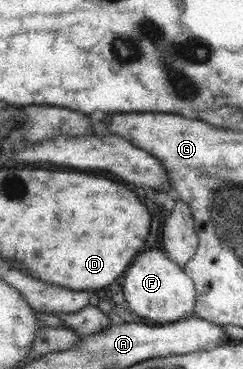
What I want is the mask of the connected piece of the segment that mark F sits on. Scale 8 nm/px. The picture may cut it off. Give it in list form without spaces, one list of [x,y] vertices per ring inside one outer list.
[[[147,251],[137,256],[121,284],[131,311],[161,325],[183,320],[187,315],[192,317],[193,305],[196,305],[196,287],[193,287],[193,282],[191,276],[183,273],[180,264],[171,261],[166,253]]]

